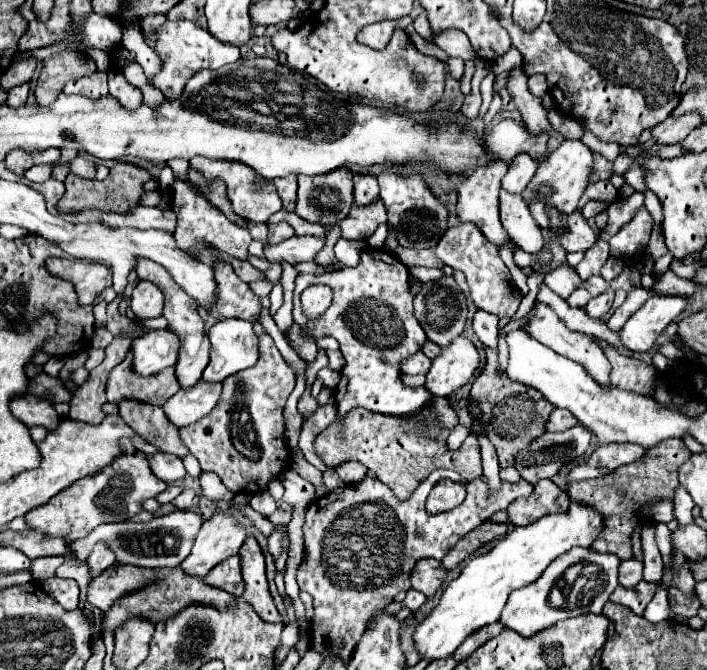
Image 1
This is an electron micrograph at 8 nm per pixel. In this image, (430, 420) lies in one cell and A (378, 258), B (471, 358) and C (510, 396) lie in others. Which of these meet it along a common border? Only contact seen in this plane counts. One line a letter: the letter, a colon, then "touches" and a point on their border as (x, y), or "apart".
A: touches (386, 414)
B: touches (439, 395)
C: touches (474, 436)

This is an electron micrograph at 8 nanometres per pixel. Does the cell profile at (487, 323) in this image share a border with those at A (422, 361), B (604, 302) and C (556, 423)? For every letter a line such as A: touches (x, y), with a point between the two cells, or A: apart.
A: apart
B: apart
C: apart

